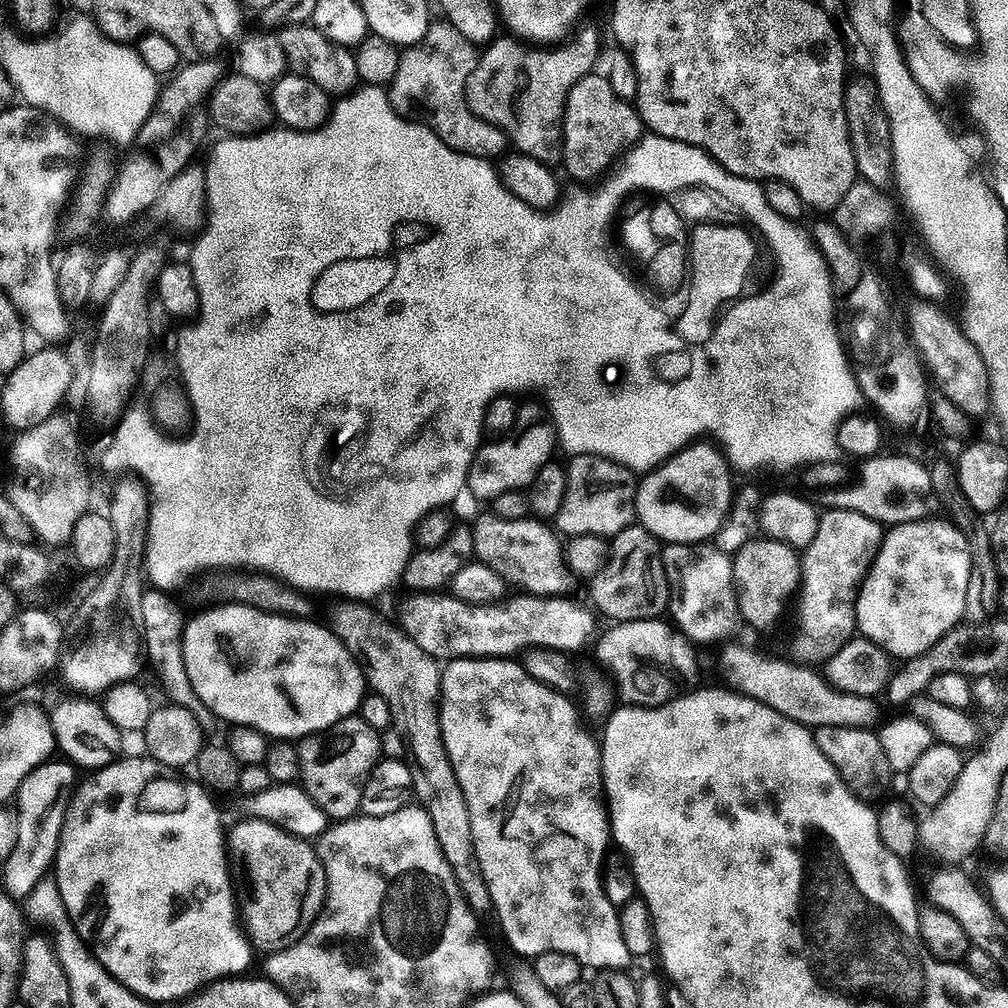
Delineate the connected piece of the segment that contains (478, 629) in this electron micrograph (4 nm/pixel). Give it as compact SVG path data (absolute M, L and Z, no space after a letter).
M414 594L404 604L402 627L437 662L481 656L512 658L517 655L515 652L524 654L533 649L575 654L579 648L593 643L598 616L591 607L583 608L578 601L568 600L572 598L567 595L516 595L520 596L513 595L503 605L471 605L451 594Z

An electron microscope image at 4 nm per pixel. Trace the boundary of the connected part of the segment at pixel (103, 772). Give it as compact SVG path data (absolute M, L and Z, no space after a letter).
M147 754L141 756L128 756L125 760L113 759L111 764L104 768L97 768L91 774L77 783L72 800L66 810L66 818L62 822L60 831L60 845L56 851L56 863L54 865L54 877L57 888L61 892L65 910L76 932L84 943L91 947L95 953L97 962L126 990L141 996L143 1000L155 1002L155 1000L177 1000L197 993L201 988L212 984L216 980L236 978L252 964L254 949L238 919L238 896L232 893L234 888L234 876L230 871L230 857L226 847L226 824L220 821L220 812L211 795L203 784L195 779L183 780L183 775L178 774L177 769L168 768L152 759Z

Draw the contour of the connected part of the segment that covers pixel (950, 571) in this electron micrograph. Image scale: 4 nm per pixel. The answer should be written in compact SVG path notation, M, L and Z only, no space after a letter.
M927 518L891 525L884 541L868 565L868 572L856 593L856 627L859 635L885 649L890 657L905 661L922 654L951 628L965 619L966 586L970 577L969 537L950 524Z

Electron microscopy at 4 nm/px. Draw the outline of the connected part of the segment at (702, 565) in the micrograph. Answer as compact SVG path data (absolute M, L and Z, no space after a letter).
M712 542L664 544L660 561L664 563L668 583L671 623L696 646L731 637L736 624L741 623L740 607L736 601L736 583L732 581L732 556Z

